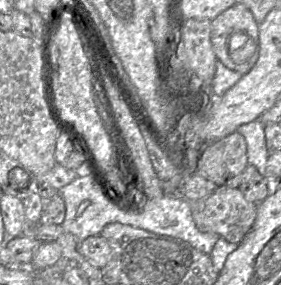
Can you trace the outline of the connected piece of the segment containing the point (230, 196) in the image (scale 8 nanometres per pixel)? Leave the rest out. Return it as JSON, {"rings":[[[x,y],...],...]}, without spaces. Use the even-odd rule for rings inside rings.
{"rings":[[[218,187],[206,198],[190,201],[192,217],[198,230],[213,232],[228,242],[239,244],[251,230],[256,216],[257,204],[248,201],[236,187]]]}

